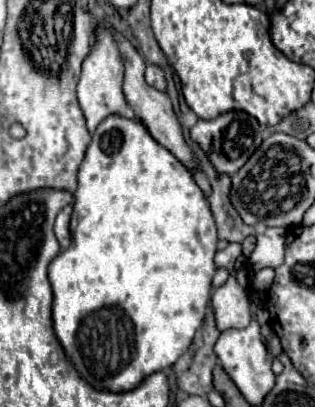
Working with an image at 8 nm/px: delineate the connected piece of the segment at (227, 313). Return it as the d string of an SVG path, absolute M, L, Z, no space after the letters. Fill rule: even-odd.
M235 275L227 279L225 285L217 287L211 297L211 305L217 317L217 329L225 331L231 327L244 328L252 320L247 289L243 289Z

